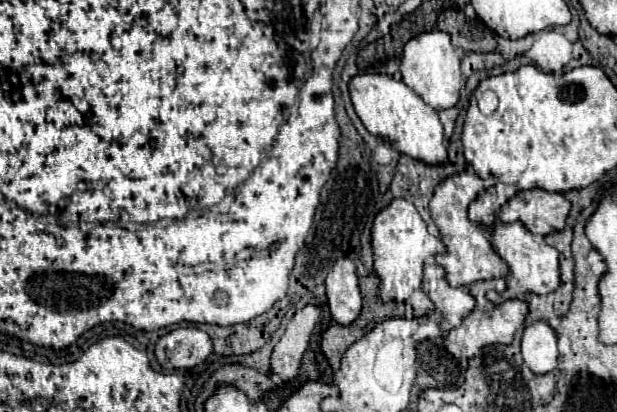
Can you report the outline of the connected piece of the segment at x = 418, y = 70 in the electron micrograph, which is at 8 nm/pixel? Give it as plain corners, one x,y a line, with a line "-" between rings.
423,32
411,38
401,56
401,76
403,82
419,94
433,110
453,108
459,102
461,90
461,68
459,68
459,54
451,46
449,34
445,32

